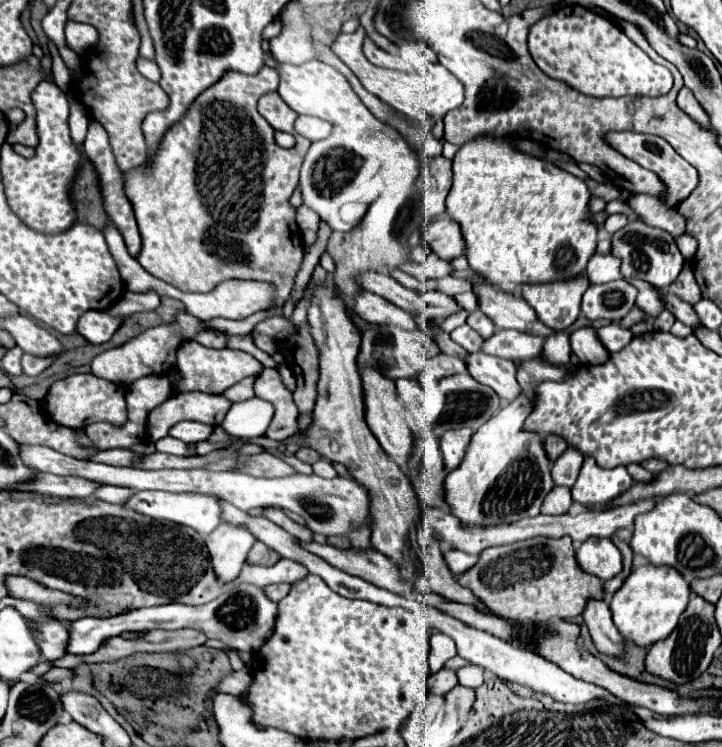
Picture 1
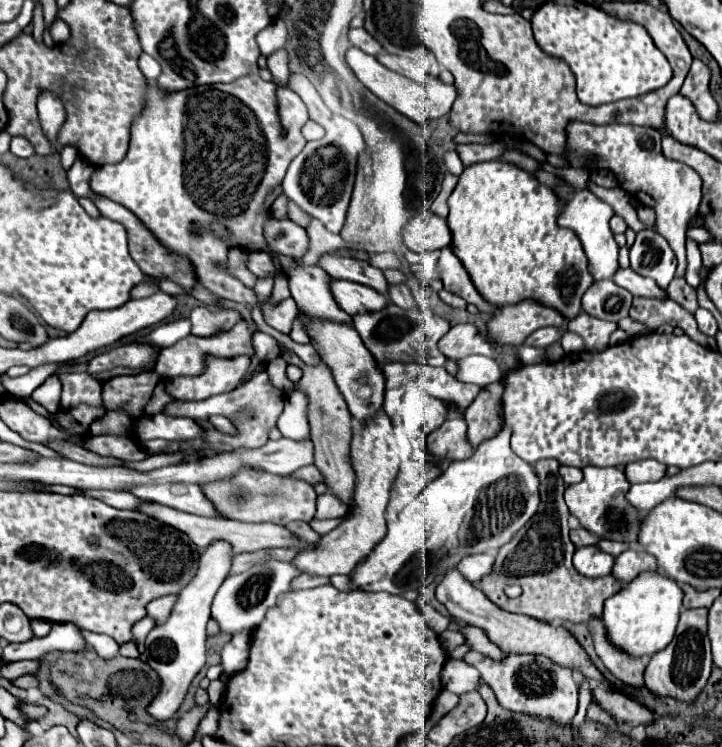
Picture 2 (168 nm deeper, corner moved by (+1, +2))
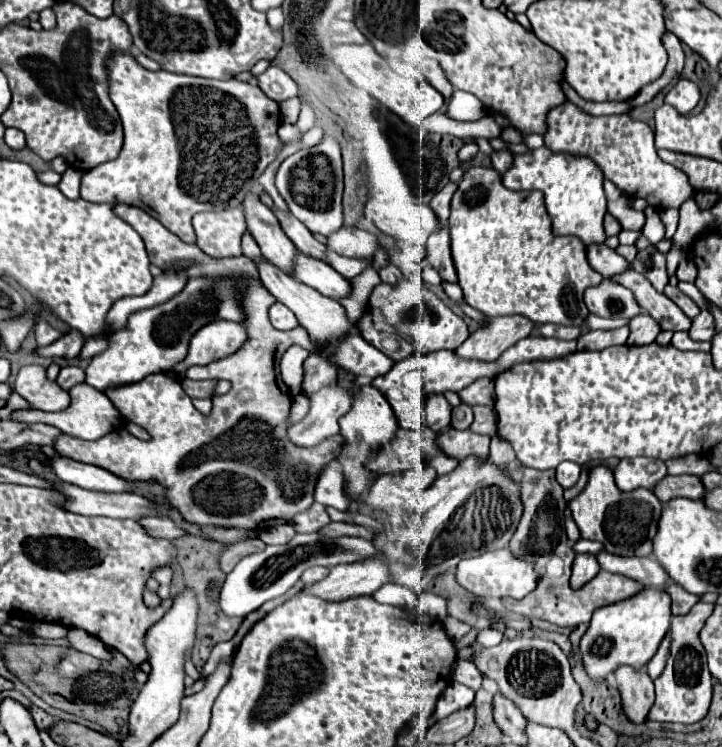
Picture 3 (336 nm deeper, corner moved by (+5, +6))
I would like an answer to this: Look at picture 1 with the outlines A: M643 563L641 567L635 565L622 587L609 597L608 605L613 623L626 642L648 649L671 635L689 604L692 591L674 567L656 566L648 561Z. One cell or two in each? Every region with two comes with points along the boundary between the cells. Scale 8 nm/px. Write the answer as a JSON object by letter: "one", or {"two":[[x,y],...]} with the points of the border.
{"A":"one"}

